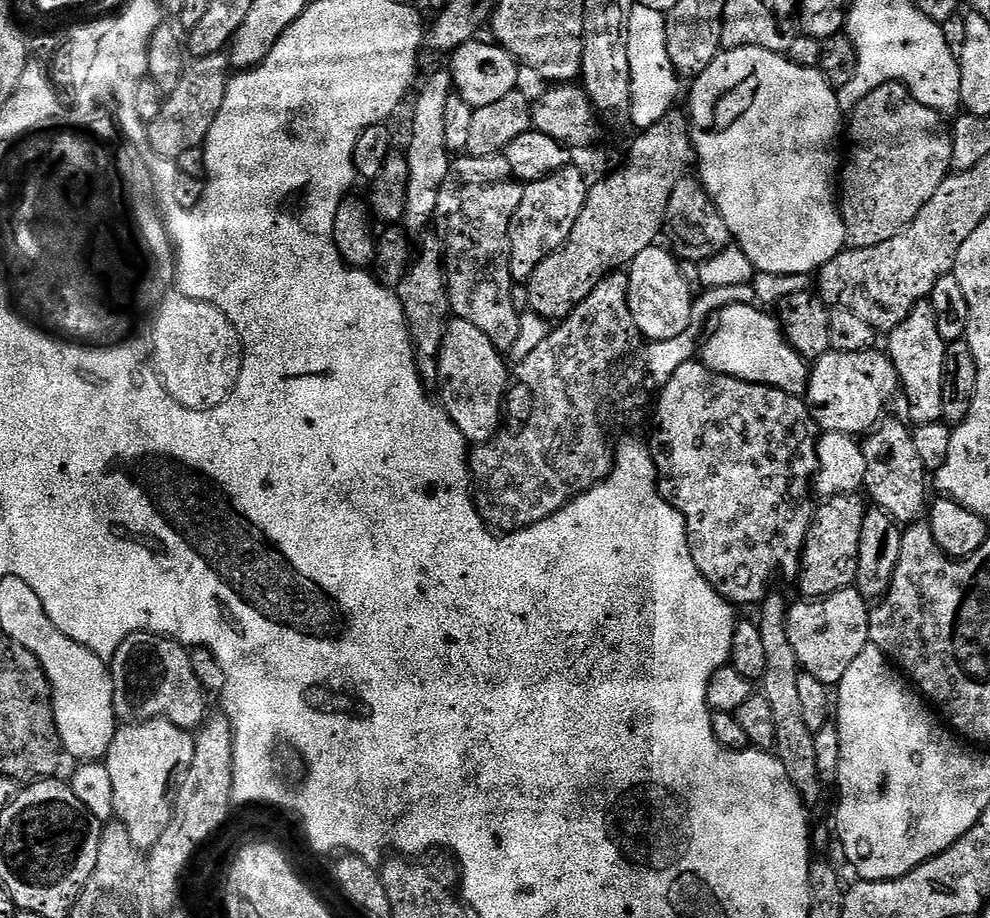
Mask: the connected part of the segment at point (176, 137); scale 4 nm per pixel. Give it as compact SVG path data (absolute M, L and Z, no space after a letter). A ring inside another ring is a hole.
M227 55L207 56L201 60L193 59L181 74L178 86L167 93L162 114L147 125L150 146L160 156L161 161L176 162L186 150L201 147L208 139L222 104L226 98L226 90L230 79L230 60Z

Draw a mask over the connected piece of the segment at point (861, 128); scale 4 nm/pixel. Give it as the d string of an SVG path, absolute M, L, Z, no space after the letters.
M883 84L878 86L878 90L874 90L870 94L866 94L866 98L862 98L862 102L858 102L858 106L853 108L850 113L850 119L846 124L846 140L848 136L848 161L843 161L842 175L838 180L838 203L840 206L840 217L844 219L846 226L846 238L848 244L852 248L869 248L870 246L878 246L882 242L890 242L890 238L894 238L894 234L898 234L906 226L910 226L910 222L914 222L914 218L918 218L918 210L922 210L922 206L926 206L926 202L930 202L930 198L934 198L934 193L938 191L938 186L942 186L942 182L953 171L952 167L952 134L949 125L944 125L945 117L939 112L935 112L933 108L922 106L920 100L915 100L909 96L907 88L902 84Z

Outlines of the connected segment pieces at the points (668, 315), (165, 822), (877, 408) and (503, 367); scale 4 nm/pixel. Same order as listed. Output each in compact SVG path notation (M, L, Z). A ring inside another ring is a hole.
M653 246L642 250L630 265L628 305L634 326L645 341L669 340L687 332L692 321L694 291L684 277L681 261L667 247Z
M141 720L117 727L106 766L114 785L115 819L126 826L126 834L136 848L151 850L170 826L176 789L188 772L195 745L191 731L165 720Z
M829 350L826 354L821 356L814 361L811 365L808 374L808 391L806 393L806 403L808 408L812 411L812 416L816 419L817 429L823 430L824 432L845 432L847 436L859 437L861 434L867 434L880 423L881 420L885 419L886 412L884 407L891 402L892 399L897 399L898 393L901 391L900 379L898 374L894 370L892 365L892 359L888 357L883 351L880 350L869 350L867 352L834 352Z
M459 318L449 319L448 329L440 347L440 365L436 371L440 396L445 414L462 430L465 441L475 446L485 444L496 437L502 427L504 405L510 383L510 364L507 364L505 353L499 352L474 326Z

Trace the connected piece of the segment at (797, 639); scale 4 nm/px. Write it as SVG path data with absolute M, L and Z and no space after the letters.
M853 586L838 590L818 600L804 598L799 602L801 604L793 603L788 609L790 646L794 646L794 654L803 671L814 674L818 682L829 686L839 686L842 682L842 674L846 674L850 662L854 662L854 658L858 658L858 654L862 654L862 650L870 642L868 638L869 601L865 600L859 590Z

